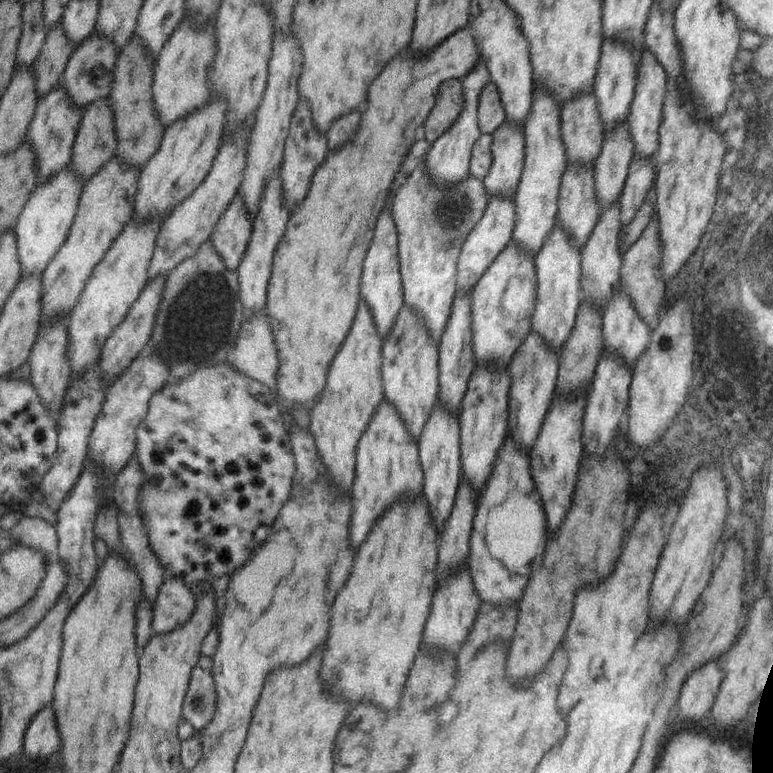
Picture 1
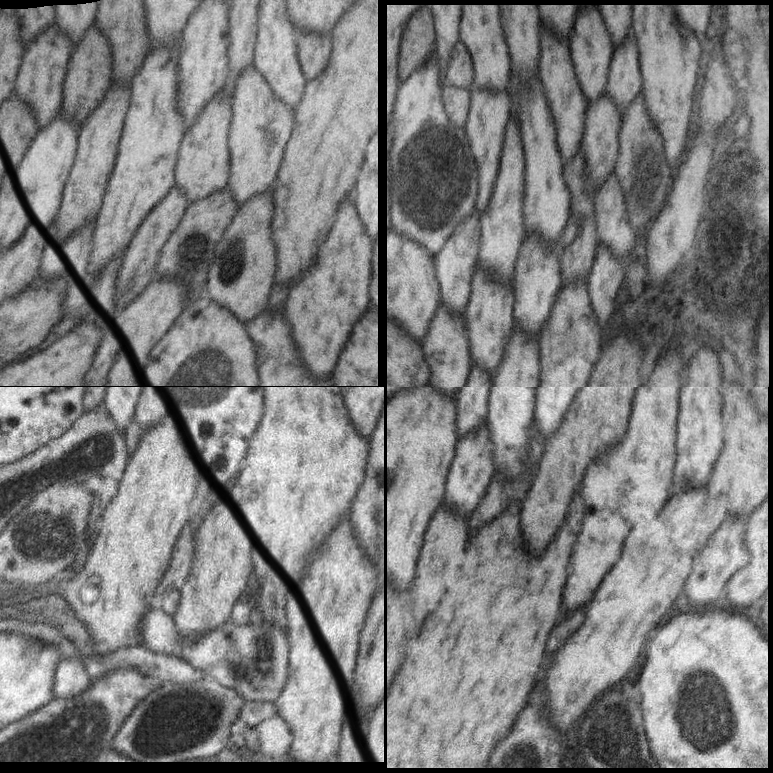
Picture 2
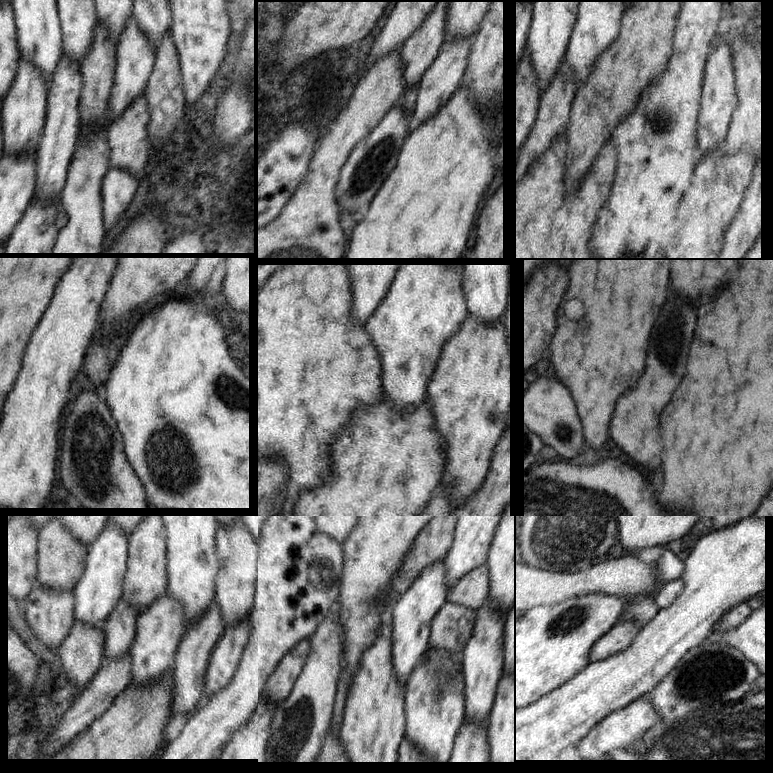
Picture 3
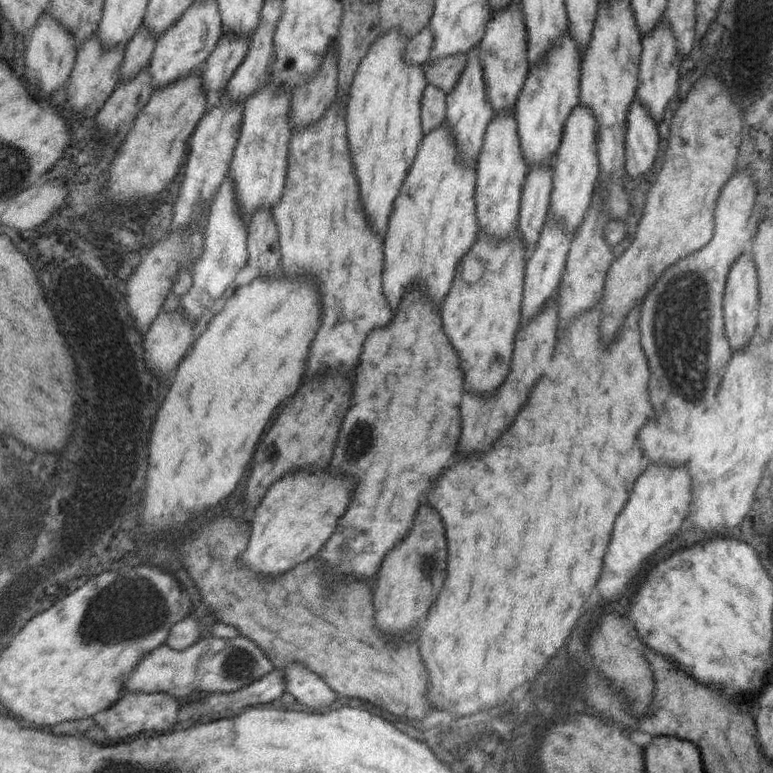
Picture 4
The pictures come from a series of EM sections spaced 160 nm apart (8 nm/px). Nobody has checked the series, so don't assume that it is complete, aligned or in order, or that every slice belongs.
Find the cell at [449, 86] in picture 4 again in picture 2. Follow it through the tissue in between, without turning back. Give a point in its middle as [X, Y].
[460, 71]

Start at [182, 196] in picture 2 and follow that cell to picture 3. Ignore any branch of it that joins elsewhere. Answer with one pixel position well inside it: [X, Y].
[225, 661]

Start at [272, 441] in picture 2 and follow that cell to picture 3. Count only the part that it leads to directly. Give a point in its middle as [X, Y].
[310, 362]

